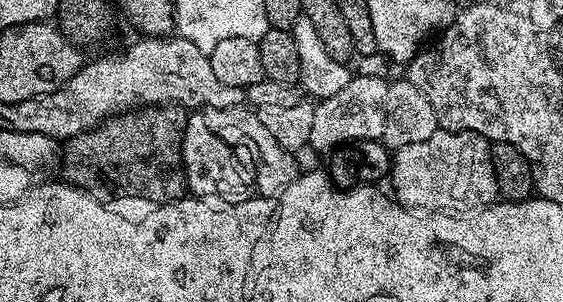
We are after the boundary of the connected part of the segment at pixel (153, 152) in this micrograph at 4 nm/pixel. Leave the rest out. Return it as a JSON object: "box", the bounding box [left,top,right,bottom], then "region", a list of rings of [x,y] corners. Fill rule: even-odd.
{"box":[62,104,189,201],"region":[[[161,104],[135,110],[125,110],[100,122],[92,130],[67,139],[62,149],[68,154],[68,177],[81,186],[88,186],[94,194],[135,194],[151,198],[170,198],[177,201],[185,197],[188,181],[182,160],[182,136],[186,132],[189,111],[183,106]]]}

